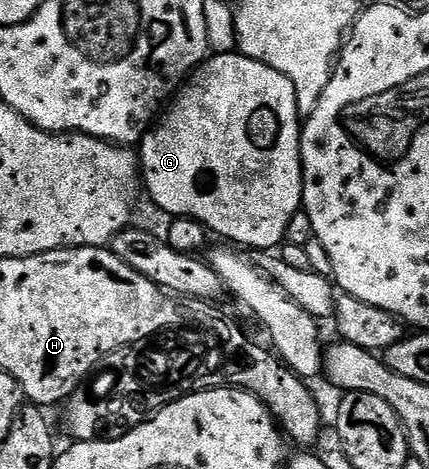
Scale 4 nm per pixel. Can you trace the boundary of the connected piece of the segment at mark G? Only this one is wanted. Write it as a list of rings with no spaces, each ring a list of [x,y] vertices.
[[[230,50],[230,52],[221,52],[216,56],[216,54],[210,55],[208,59],[204,61],[190,75],[189,79],[181,85],[179,89],[179,94],[174,95],[171,103],[164,109],[163,115],[154,123],[153,127],[150,128],[149,132],[143,137],[139,145],[139,172],[143,177],[143,188],[149,191],[149,196],[162,208],[163,211],[169,215],[169,218],[188,218],[191,220],[197,220],[199,223],[205,225],[206,229],[210,233],[218,232],[222,236],[222,241],[232,242],[234,245],[246,244],[247,247],[253,248],[252,250],[273,250],[278,247],[285,240],[285,231],[287,226],[291,222],[291,218],[298,210],[302,207],[303,201],[301,199],[301,130],[303,127],[303,117],[299,114],[297,109],[297,95],[295,94],[295,86],[291,86],[291,78],[287,78],[283,74],[279,74],[279,70],[271,70],[271,66],[267,66],[263,62],[255,62],[255,58],[247,58],[241,55],[240,52],[236,50]]]

